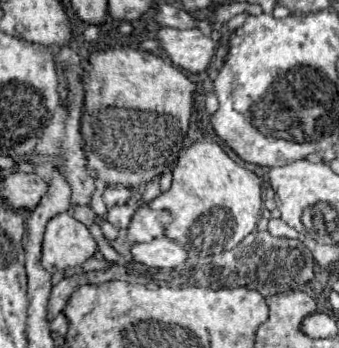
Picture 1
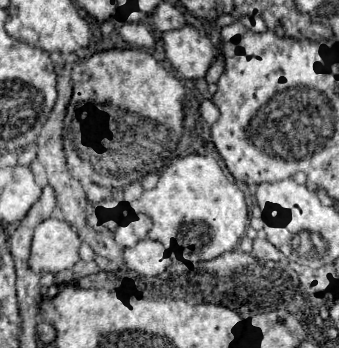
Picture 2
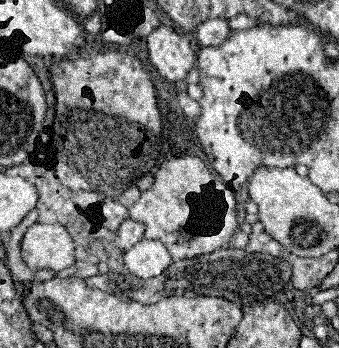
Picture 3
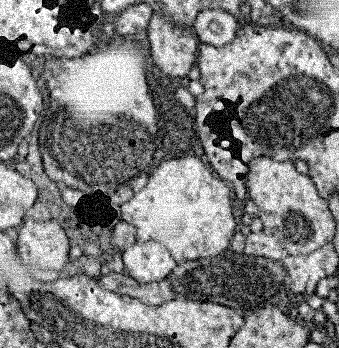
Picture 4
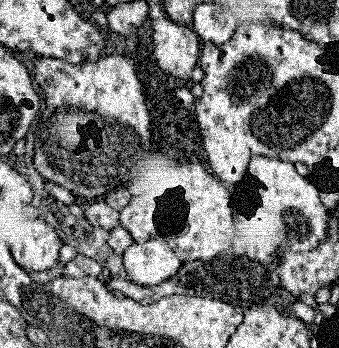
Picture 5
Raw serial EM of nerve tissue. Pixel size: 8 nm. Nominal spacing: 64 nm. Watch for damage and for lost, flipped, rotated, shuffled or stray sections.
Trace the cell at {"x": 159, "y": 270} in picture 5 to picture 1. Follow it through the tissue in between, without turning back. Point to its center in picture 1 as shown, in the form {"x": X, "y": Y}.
{"x": 162, "y": 254}

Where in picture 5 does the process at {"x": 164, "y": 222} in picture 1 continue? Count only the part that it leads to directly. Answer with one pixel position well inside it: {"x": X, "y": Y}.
{"x": 120, "y": 241}

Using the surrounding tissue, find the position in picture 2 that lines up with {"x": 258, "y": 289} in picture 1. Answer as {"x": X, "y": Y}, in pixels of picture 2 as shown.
{"x": 236, "y": 305}

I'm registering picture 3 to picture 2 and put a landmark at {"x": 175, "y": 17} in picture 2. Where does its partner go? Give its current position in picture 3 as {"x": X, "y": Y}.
{"x": 155, "y": 20}

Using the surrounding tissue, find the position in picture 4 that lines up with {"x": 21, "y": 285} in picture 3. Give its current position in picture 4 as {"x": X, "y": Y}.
{"x": 22, "y": 284}

